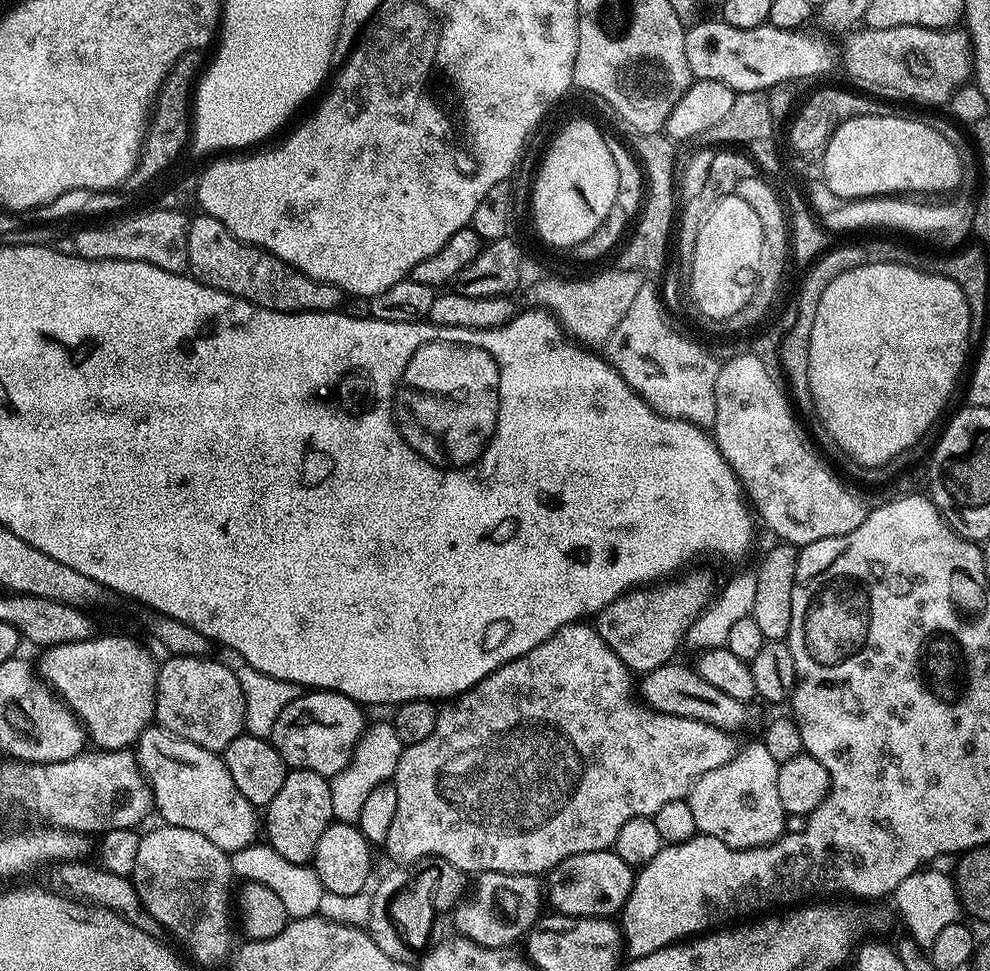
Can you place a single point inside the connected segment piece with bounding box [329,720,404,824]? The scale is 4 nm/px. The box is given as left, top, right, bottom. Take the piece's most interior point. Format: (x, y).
(375, 757)

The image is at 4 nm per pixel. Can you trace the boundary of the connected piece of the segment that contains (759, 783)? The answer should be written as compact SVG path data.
M756 742L701 776L686 797L690 810L694 810L697 833L718 838L731 848L757 848L779 840L786 832L786 813L782 798L778 798L779 769L770 750Z

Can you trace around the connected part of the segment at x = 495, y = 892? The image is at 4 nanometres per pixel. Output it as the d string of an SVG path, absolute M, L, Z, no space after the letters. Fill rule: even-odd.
M482 872L475 880L472 897L460 900L451 913L455 931L491 948L506 948L523 941L542 915L542 884L540 888L536 881L539 879L535 875L519 876L513 872Z

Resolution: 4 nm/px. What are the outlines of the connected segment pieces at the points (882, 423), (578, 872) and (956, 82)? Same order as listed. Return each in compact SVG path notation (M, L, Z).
M899 262L890 264L867 264L846 270L826 286L822 298L818 302L818 310L814 314L814 330L810 330L810 370L808 385L812 395L811 407L816 407L816 416L822 427L828 431L828 436L849 456L860 464L865 464L868 470L879 469L889 460L914 446L929 427L937 423L940 411L948 404L952 391L956 388L956 379L968 360L968 336L973 335L972 312L968 308L966 298L953 280L935 276L929 272L919 272Z
M615 850L583 852L566 858L551 869L552 885L547 885L546 900L562 916L598 916L612 918L630 898L634 879L633 865L622 862Z
M860 26L849 31L844 38L847 83L881 101L913 100L916 104L947 105L952 92L970 76L970 40L960 30L922 26Z

